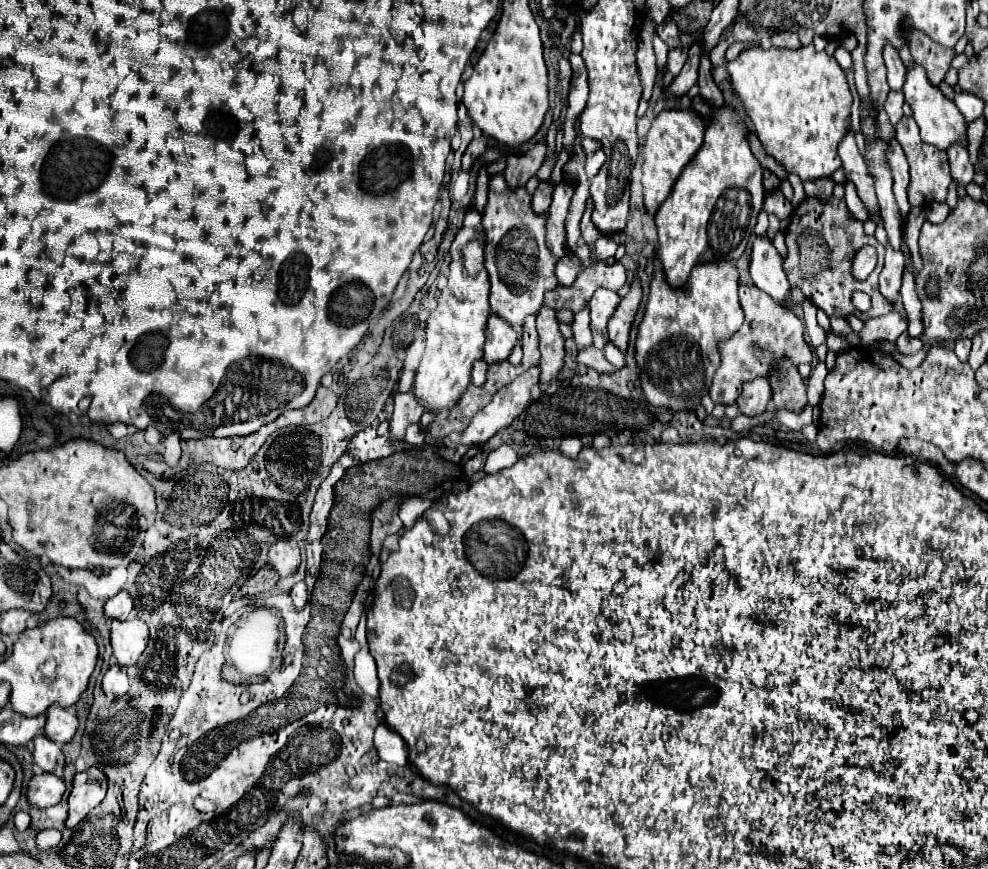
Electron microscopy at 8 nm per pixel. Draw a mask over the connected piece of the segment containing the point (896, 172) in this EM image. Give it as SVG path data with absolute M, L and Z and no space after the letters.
M901 145L893 147L893 155L889 155L889 163L893 163L893 179L895 179L893 191L895 191L895 199L897 199L897 203L899 203L903 223L907 223L907 215L909 215L909 211L911 211L911 205L909 205L909 201L907 201L909 165L907 165L907 159L905 159L905 153L903 153Z

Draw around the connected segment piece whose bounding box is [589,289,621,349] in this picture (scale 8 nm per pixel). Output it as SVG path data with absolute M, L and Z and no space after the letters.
M597 289L593 299L589 301L591 309L591 331L593 331L593 345L597 349L603 349L605 343L609 343L607 337L607 321L615 313L621 297L609 289Z

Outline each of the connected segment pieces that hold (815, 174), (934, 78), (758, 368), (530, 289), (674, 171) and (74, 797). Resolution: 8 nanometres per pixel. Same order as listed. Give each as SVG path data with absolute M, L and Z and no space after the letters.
M813 45L799 47L797 51L785 51L777 47L763 51L761 47L751 47L745 49L737 59L728 61L726 66L733 87L745 107L745 113L755 125L759 141L763 143L765 151L787 169L787 173L795 173L799 175L801 181L809 181L809 179L831 177L841 167L837 147L851 127L849 115L853 105L853 95L849 91L843 69L837 65L837 61L831 55L827 55L825 51L821 53L815 51Z
M911 31L907 37L909 37L909 49L911 49L915 63L927 71L929 83L939 87L939 83L943 81L949 69L951 59L955 57L955 51L945 49L939 43L933 43L927 35L917 33L917 31Z
M741 285L739 287L739 303L745 311L745 323L741 329L731 335L727 341L721 341L717 345L721 355L721 365L715 371L713 383L709 387L709 395L713 403L731 405L741 395L743 383L753 381L755 377L767 377L769 365L779 357L789 357L795 365L811 363L813 351L807 345L803 337L803 323L795 317L793 311L785 311L783 307L777 307L769 295L763 291L757 291L753 285Z
M503 175L489 181L489 199L483 211L481 225L485 229L485 269L491 283L491 313L507 321L511 327L523 325L527 315L533 315L543 305L545 291L557 287L553 255L545 247L545 215L533 215L529 209L531 197L521 187L509 191Z
M669 109L669 111L661 111L655 117L655 121L647 133L647 141L645 141L645 149L643 149L643 167L641 167L643 169L643 175L641 175L643 205L649 215L657 213L659 205L671 193L671 187L677 181L677 177L681 175L683 167L695 157L695 153L703 145L703 133L705 133L705 123L691 109L679 109L679 111Z
M89 767L83 773L75 775L73 791L69 795L69 817L67 827L75 827L93 807L105 799L107 777L101 769Z

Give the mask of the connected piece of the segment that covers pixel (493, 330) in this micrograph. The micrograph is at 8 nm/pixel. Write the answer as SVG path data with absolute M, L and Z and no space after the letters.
M491 315L487 321L487 341L485 341L483 361L487 365L507 361L515 343L517 343L515 331L511 327L505 327L505 323L501 323L501 319L493 319L493 315Z

